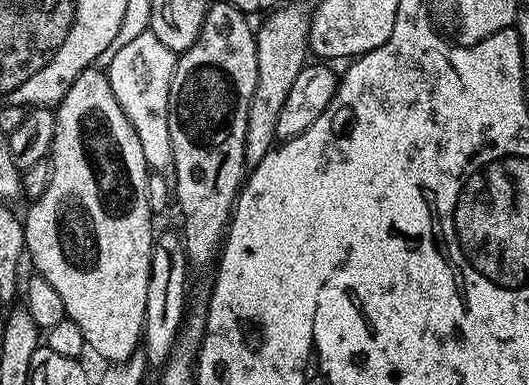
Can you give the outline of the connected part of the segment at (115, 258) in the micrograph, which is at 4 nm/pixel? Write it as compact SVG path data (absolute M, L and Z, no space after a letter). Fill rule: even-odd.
M103 70L84 71L72 83L68 92L61 97L56 113L56 132L52 142L50 156L51 171L49 184L45 192L37 199L31 200L32 208L28 216L23 216L24 246L27 258L32 258L35 274L41 275L50 285L54 285L67 318L82 329L88 347L96 350L109 364L125 363L141 346L146 317L146 285L150 281L150 261L154 216L148 204L148 177L150 168L143 156L142 141L135 132L134 125L127 119L118 98L111 89L110 81ZM64 195L96 195L88 203L96 203L96 215L100 215L100 267L92 271L92 279L80 279L80 275L64 275L64 259L60 259L60 247L56 247L56 203Z

